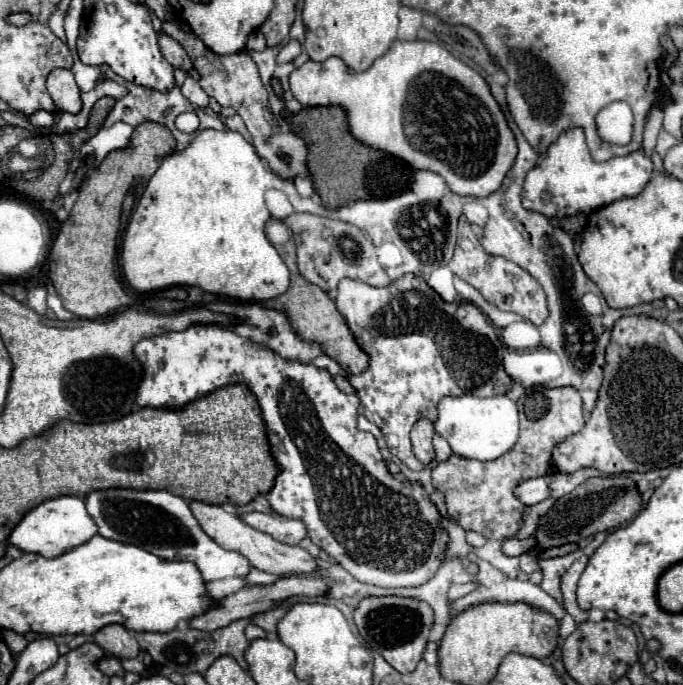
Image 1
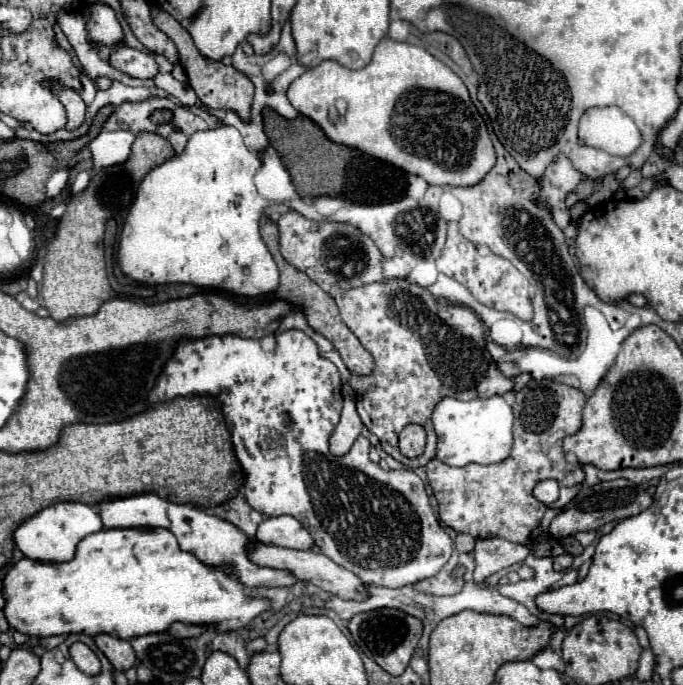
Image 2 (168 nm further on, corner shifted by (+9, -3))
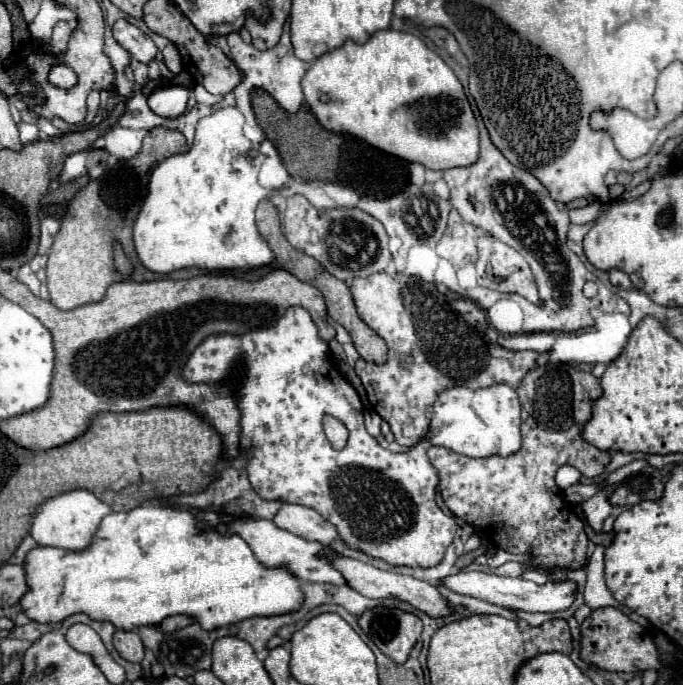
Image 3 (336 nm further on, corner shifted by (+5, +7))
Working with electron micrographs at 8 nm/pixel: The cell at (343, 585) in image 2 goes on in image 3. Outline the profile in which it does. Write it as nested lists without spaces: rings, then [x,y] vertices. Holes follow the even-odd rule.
[[[343,554],[339,556],[339,560],[335,560],[335,564],[339,564],[339,572],[343,572],[343,578],[347,580],[347,584],[351,588],[355,588],[359,594],[367,596],[367,598],[397,598],[397,600],[405,600],[411,606],[419,608],[421,612],[425,612],[425,614],[429,614],[433,618],[447,616],[451,612],[447,600],[443,600],[441,594],[437,592],[437,588],[427,584],[427,582],[415,580],[411,576],[401,576],[401,574],[389,572],[389,570],[379,570],[379,568],[375,568],[371,564],[365,564],[365,562],[355,560],[355,558],[347,558]]]

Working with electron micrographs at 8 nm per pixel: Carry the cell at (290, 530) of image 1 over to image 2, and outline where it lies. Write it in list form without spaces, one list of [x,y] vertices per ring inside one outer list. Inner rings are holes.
[[[293,516],[265,518],[255,538],[261,544],[273,544],[273,546],[295,548],[295,550],[309,550],[315,544],[311,534]]]

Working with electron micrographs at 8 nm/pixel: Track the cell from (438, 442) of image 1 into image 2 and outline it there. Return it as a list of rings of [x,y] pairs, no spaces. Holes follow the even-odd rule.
[[[383,280],[361,288],[335,286],[327,293],[337,302],[343,322],[375,358],[373,374],[351,376],[347,380],[357,394],[357,404],[363,406],[363,414],[367,414],[371,424],[381,432],[377,436],[383,450],[407,468],[419,468],[435,458],[437,436],[431,426],[431,414],[441,398],[489,398],[493,394],[513,392],[515,382],[497,368],[495,360],[487,352],[485,338],[479,336],[485,334],[485,324],[477,316],[471,318],[475,314],[473,310],[463,306],[461,320],[457,320],[455,314],[451,316],[451,322],[445,322],[427,306],[425,298],[411,294],[411,284],[401,282],[405,280]],[[407,424],[419,424],[427,432],[425,452],[409,460],[397,448],[397,436]]]

